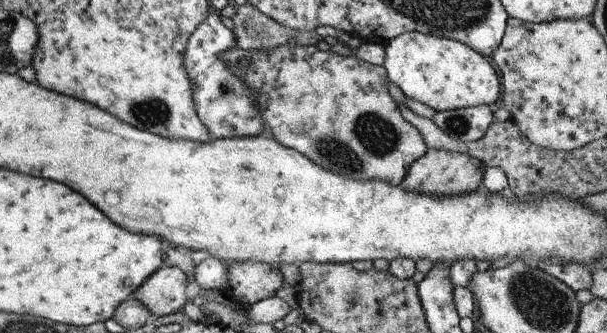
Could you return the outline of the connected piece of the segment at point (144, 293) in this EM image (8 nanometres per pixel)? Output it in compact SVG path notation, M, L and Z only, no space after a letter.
M160 267L142 281L131 296L151 313L152 317L168 316L181 311L188 300L184 294L186 275L178 268Z

